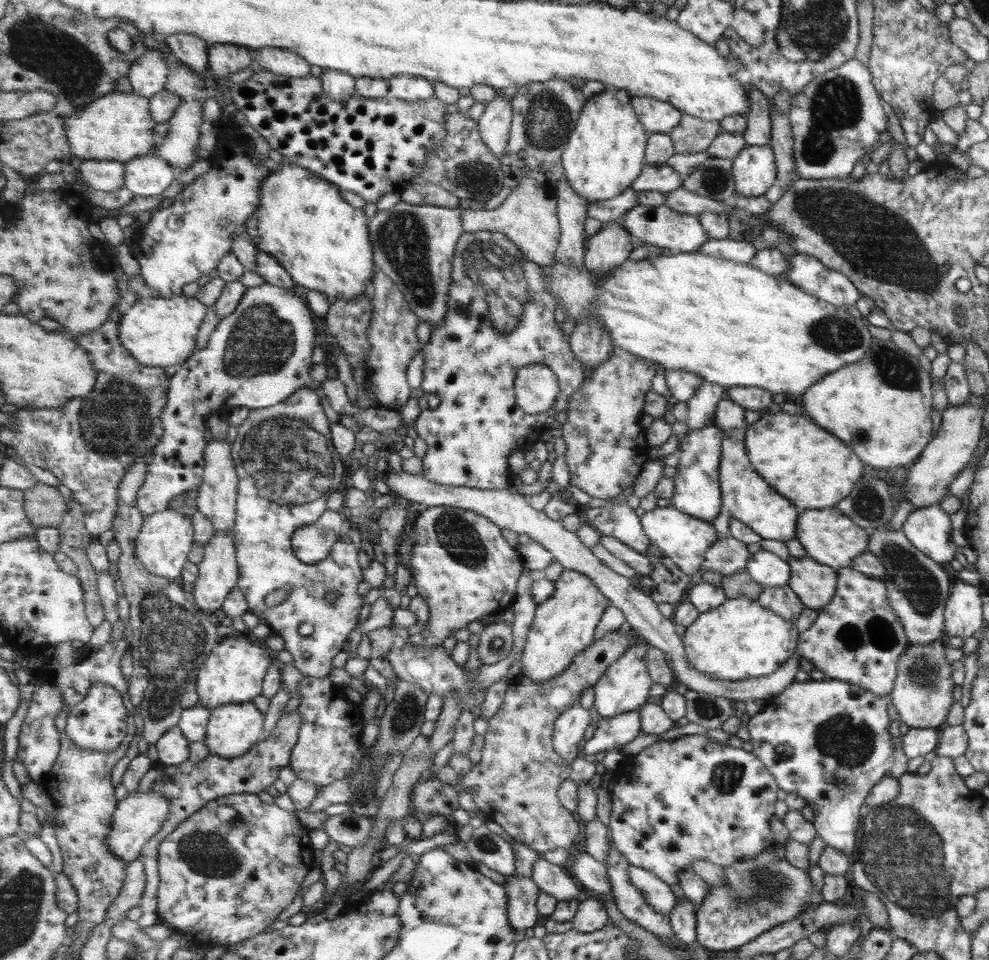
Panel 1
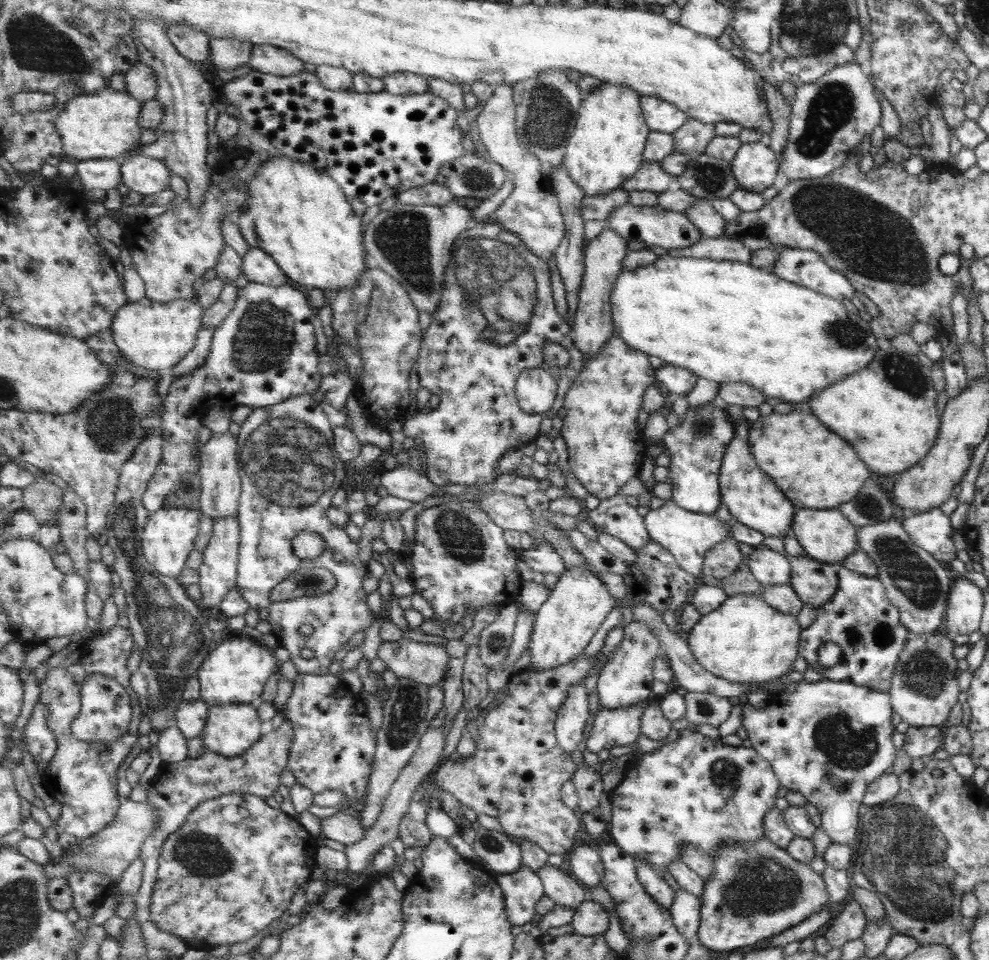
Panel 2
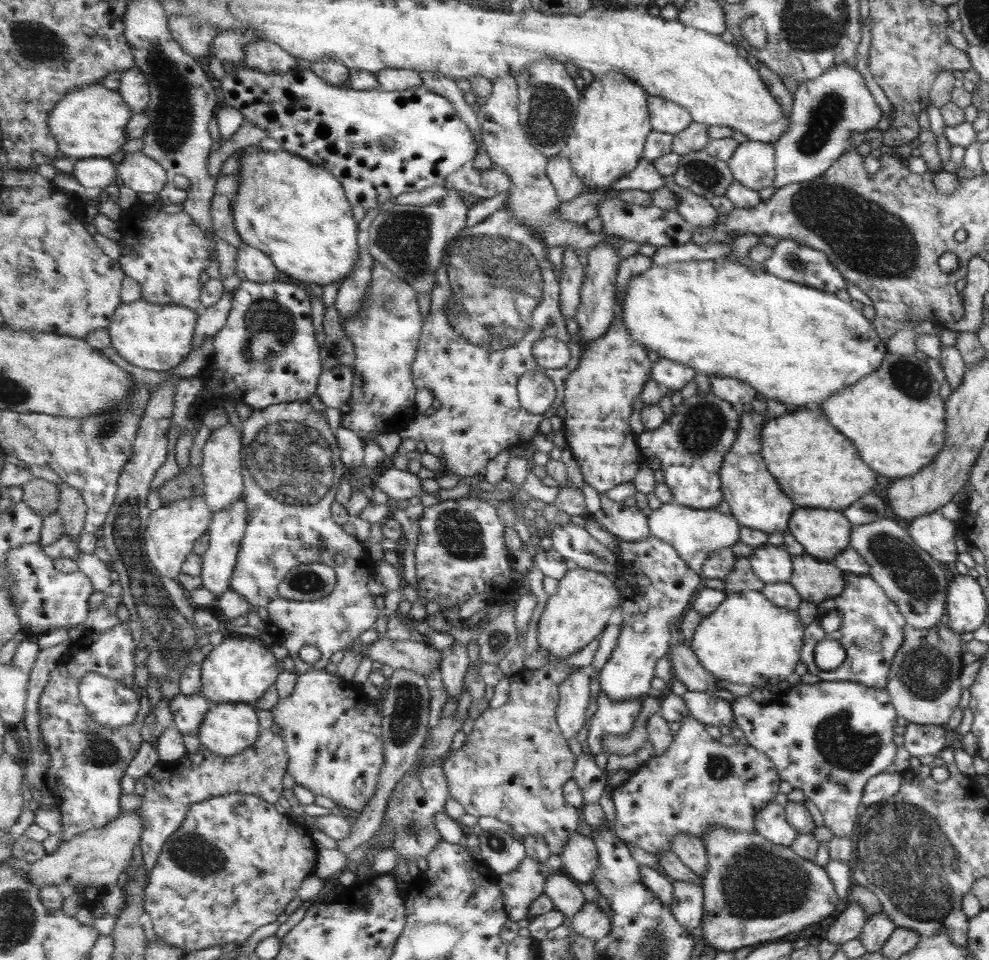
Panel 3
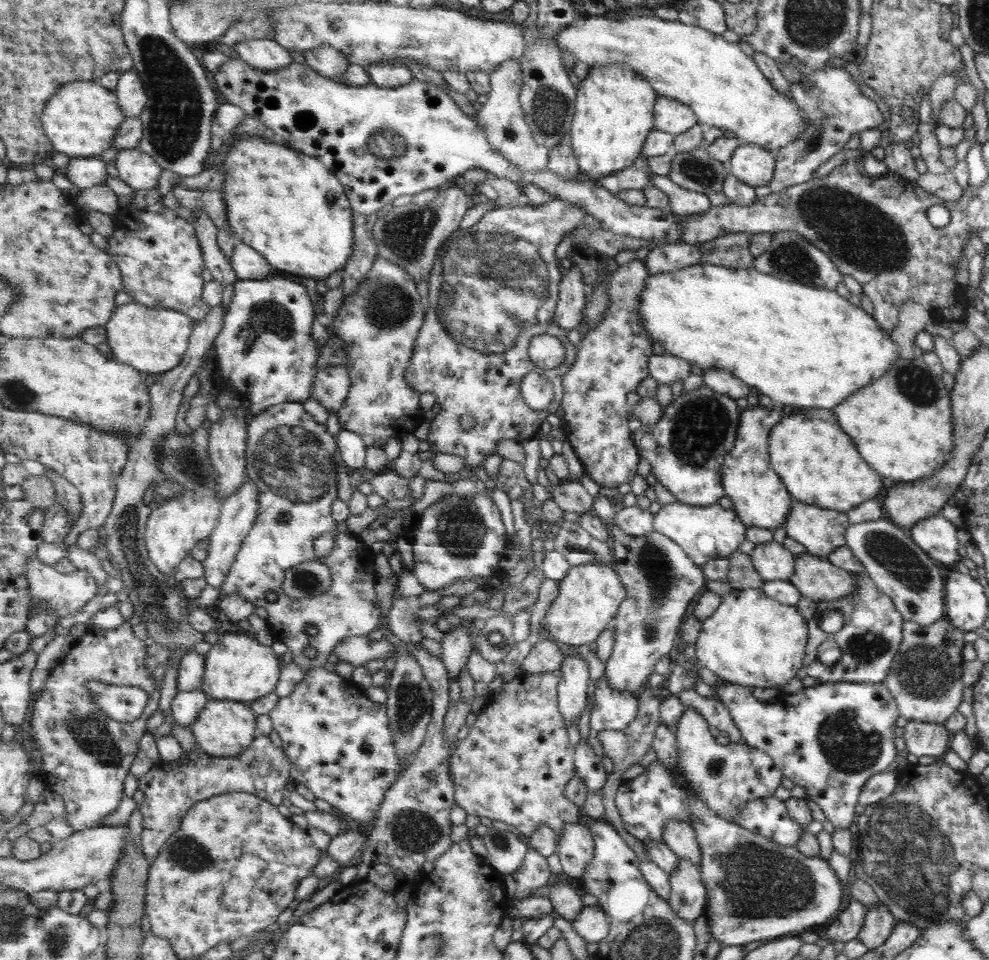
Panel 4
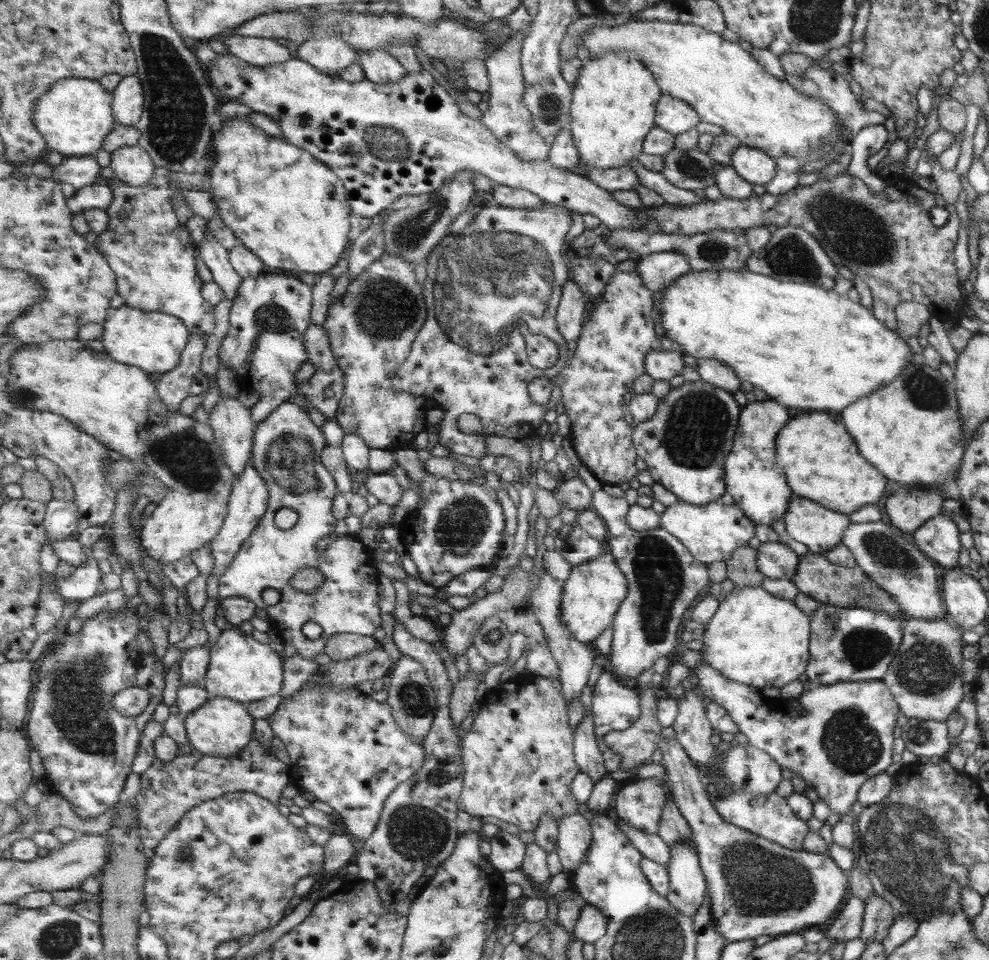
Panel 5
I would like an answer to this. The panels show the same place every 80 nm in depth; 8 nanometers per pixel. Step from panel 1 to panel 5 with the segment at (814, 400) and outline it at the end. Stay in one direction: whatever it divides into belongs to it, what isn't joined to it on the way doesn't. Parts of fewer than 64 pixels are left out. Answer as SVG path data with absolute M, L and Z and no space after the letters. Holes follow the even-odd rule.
M908 362L888 384L847 406L841 420L855 440L859 454L887 480L899 482L904 488L938 488L944 498L959 499L956 475L965 443L962 422L954 383L947 381L937 369L917 364L915 374L915 364Z

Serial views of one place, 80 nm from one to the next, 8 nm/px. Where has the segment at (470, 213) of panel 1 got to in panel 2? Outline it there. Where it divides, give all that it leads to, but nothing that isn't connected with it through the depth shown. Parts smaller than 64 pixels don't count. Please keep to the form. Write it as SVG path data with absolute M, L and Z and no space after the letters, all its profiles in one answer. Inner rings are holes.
M500 84L494 87L494 96L483 104L483 110L475 118L480 140L488 151L490 160L500 163L508 176L513 177L512 193L507 200L484 220L475 220L473 225L496 222L511 232L517 233L525 244L544 261L554 256L568 233L556 192L551 181L543 178L539 157L529 150L517 136L516 110L513 85Z

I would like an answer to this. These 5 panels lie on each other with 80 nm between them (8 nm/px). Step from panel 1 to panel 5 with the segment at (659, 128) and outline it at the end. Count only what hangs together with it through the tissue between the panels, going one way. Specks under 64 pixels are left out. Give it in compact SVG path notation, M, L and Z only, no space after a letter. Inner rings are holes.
M664 94L657 104L656 126L673 134L693 129L698 121L699 116L685 100Z

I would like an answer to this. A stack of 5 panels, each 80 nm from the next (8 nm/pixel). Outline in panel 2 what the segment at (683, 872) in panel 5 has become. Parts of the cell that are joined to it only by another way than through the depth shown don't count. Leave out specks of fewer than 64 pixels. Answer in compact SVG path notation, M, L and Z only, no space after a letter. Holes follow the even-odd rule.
M681 888L676 891L676 897L670 911L672 912L675 926L691 942L697 940L695 935L697 934L700 917L699 909L700 900L696 896L693 896L693 893Z

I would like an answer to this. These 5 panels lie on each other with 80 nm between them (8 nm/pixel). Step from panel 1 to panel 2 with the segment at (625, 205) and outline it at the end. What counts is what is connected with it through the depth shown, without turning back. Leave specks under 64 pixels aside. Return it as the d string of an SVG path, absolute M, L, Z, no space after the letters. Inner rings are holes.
M623 188L601 196L585 195L580 208L582 217L587 220L604 220L611 217L615 209L621 205L627 205L629 193Z

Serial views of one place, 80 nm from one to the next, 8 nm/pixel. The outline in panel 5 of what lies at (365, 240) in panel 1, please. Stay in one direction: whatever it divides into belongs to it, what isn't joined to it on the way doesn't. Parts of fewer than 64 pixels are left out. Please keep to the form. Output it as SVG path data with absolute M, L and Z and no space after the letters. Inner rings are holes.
M249 115L222 119L220 129L212 142L216 149L216 155L214 156L214 166L206 173L210 178L210 187L206 191L212 194L212 199L218 208L218 214L225 221L225 224L233 230L241 244L249 247L269 267L295 270L299 273L311 272L311 274L318 276L329 274L330 270L348 250L348 244L351 242L351 238L349 238L349 232L351 232L349 218L353 213L352 205L348 202L348 191L341 179L337 177L336 172L321 162L321 159L315 158L308 150L281 138L274 138L266 130L260 129L252 123Z

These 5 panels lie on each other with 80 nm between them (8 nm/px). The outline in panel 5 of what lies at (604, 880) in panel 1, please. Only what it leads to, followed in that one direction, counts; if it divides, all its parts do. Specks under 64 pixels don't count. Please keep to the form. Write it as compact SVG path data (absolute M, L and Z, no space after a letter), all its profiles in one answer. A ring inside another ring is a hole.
M583 810L564 816L559 825L559 838L556 848L564 869L573 873L581 866L593 842L590 816Z

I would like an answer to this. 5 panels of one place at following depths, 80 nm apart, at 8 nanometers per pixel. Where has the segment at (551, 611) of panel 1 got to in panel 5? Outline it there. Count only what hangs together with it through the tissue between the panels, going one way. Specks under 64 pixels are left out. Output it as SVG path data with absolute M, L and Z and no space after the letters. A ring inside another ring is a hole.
M607 552L581 564L573 566L569 579L562 586L562 621L569 627L572 635L583 644L593 645L597 636L612 627L620 604L628 598L628 582L619 570L614 556Z

